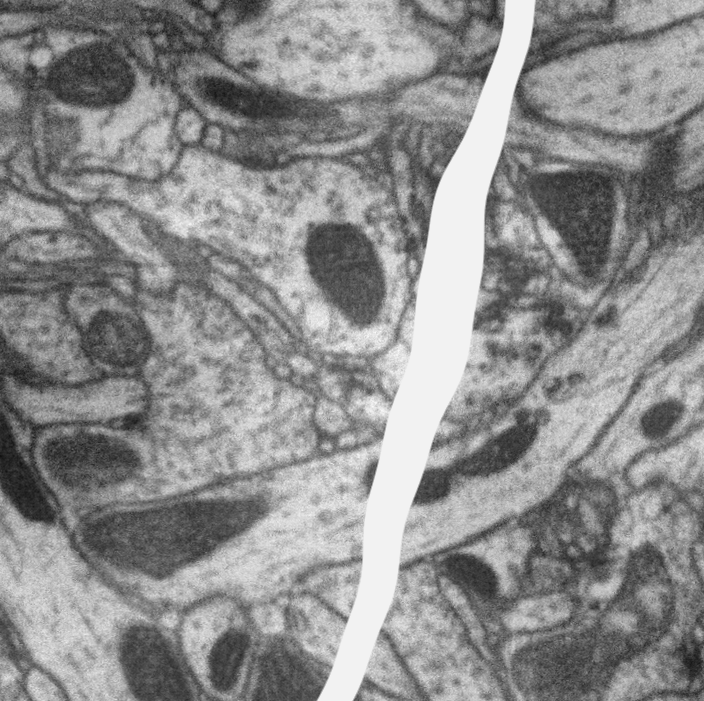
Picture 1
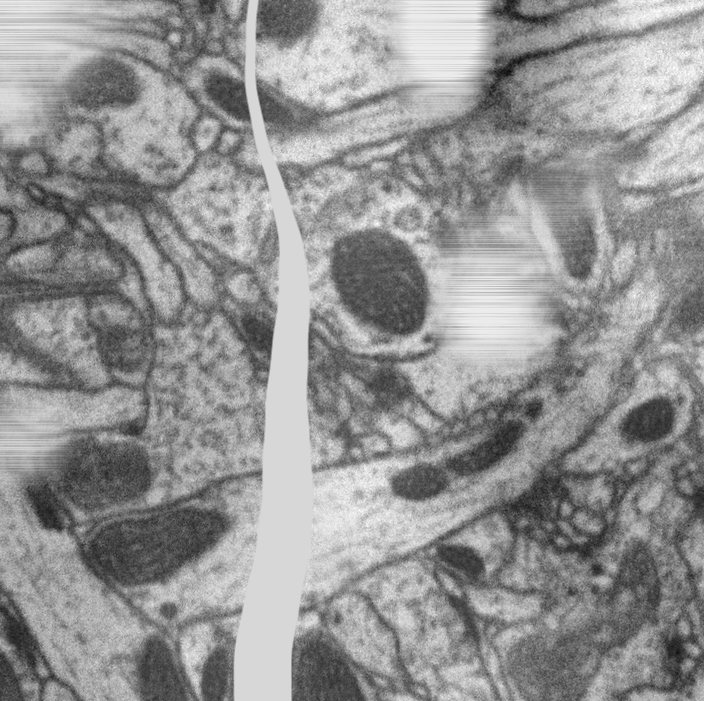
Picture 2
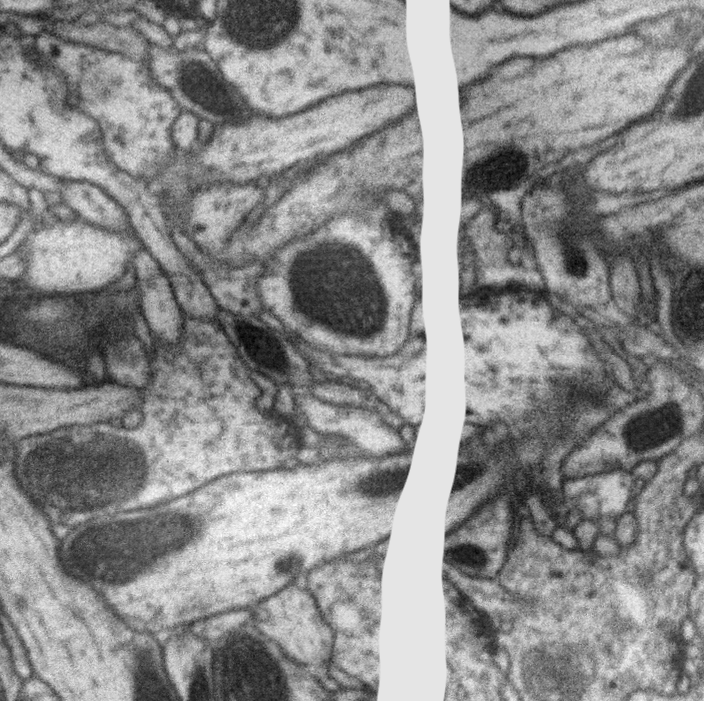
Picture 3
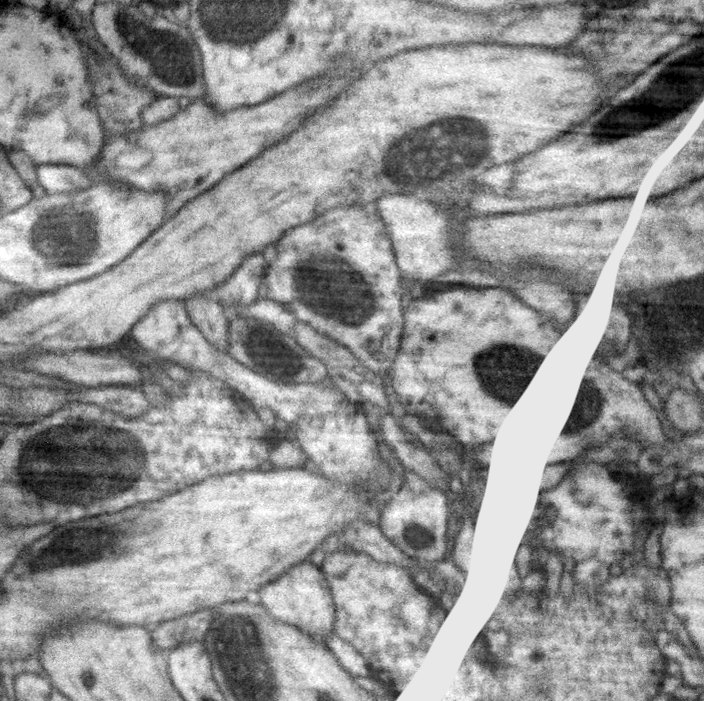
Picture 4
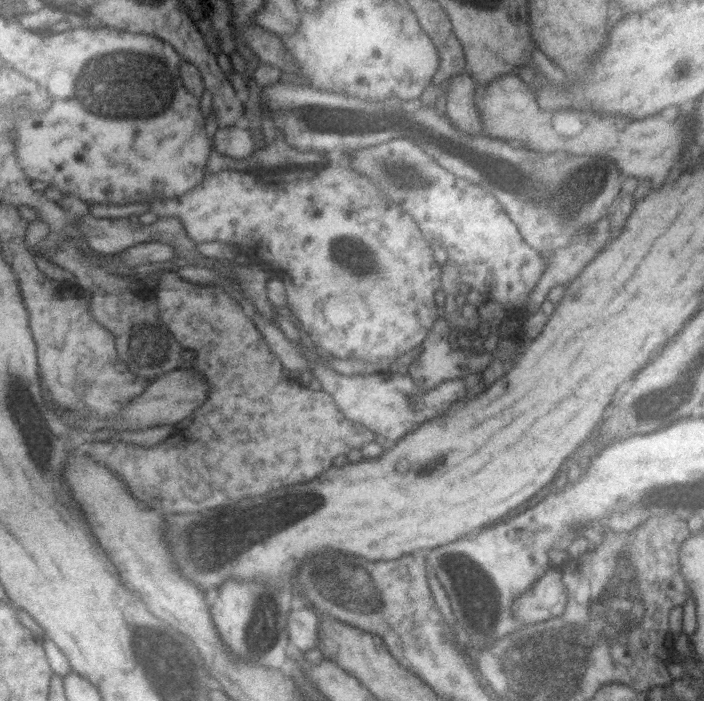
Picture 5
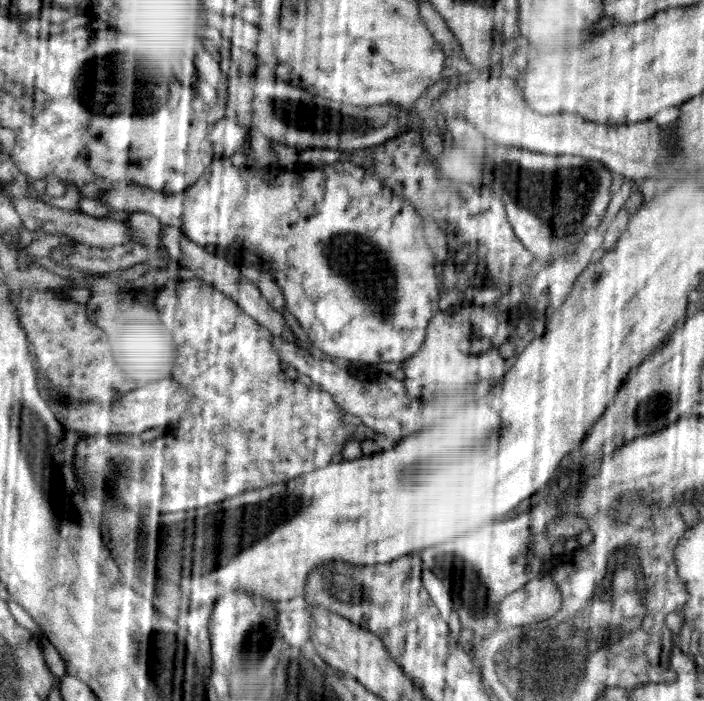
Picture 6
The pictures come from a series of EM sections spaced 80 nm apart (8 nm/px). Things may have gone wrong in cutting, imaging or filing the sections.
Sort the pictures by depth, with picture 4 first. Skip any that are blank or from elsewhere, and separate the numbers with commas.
4, 3, 2, 1, 6, 5

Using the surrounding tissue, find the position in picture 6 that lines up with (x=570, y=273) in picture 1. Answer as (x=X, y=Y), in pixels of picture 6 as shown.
(x=542, y=265)

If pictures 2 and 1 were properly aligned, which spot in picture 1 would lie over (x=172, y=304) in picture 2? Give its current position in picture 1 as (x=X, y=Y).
(x=166, y=299)

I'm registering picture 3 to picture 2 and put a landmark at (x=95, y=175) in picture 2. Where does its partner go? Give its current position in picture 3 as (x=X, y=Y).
(x=92, y=174)

